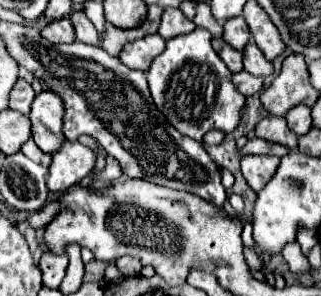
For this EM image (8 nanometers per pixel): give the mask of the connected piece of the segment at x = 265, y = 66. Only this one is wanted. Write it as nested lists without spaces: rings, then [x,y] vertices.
[[[249,41],[243,49],[243,65],[245,65],[245,71],[249,71],[255,77],[273,75],[273,63],[265,59],[261,49],[253,41]]]

